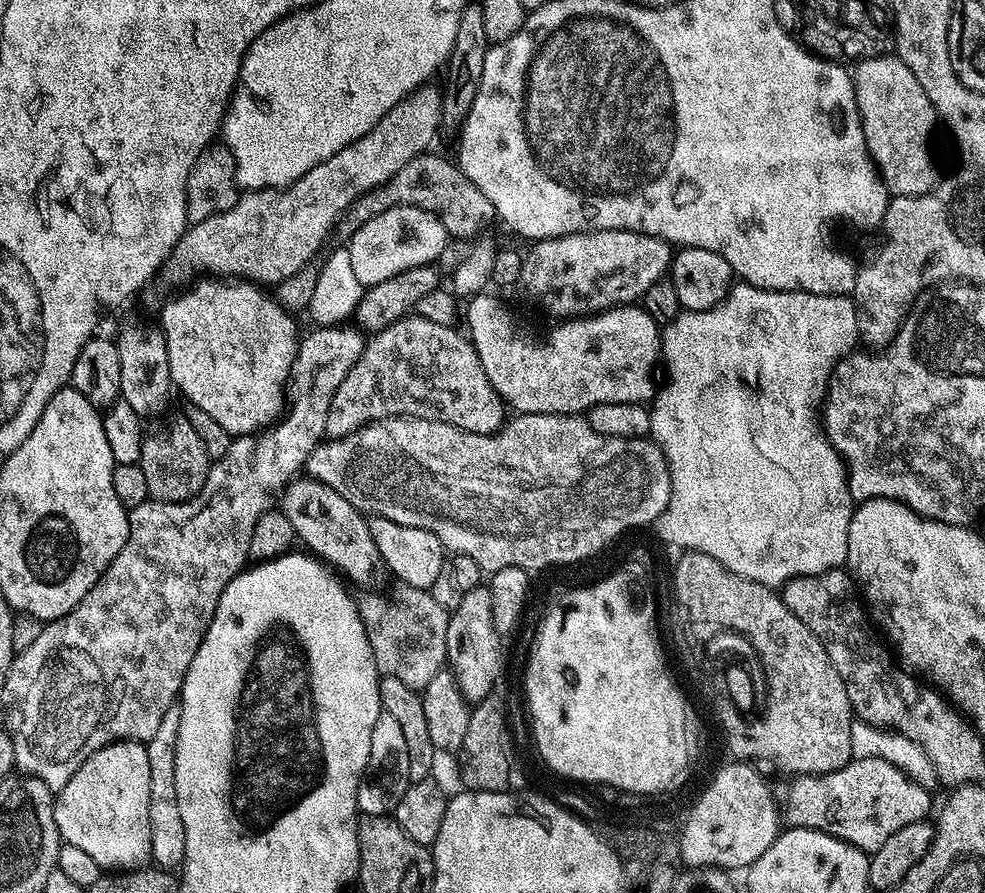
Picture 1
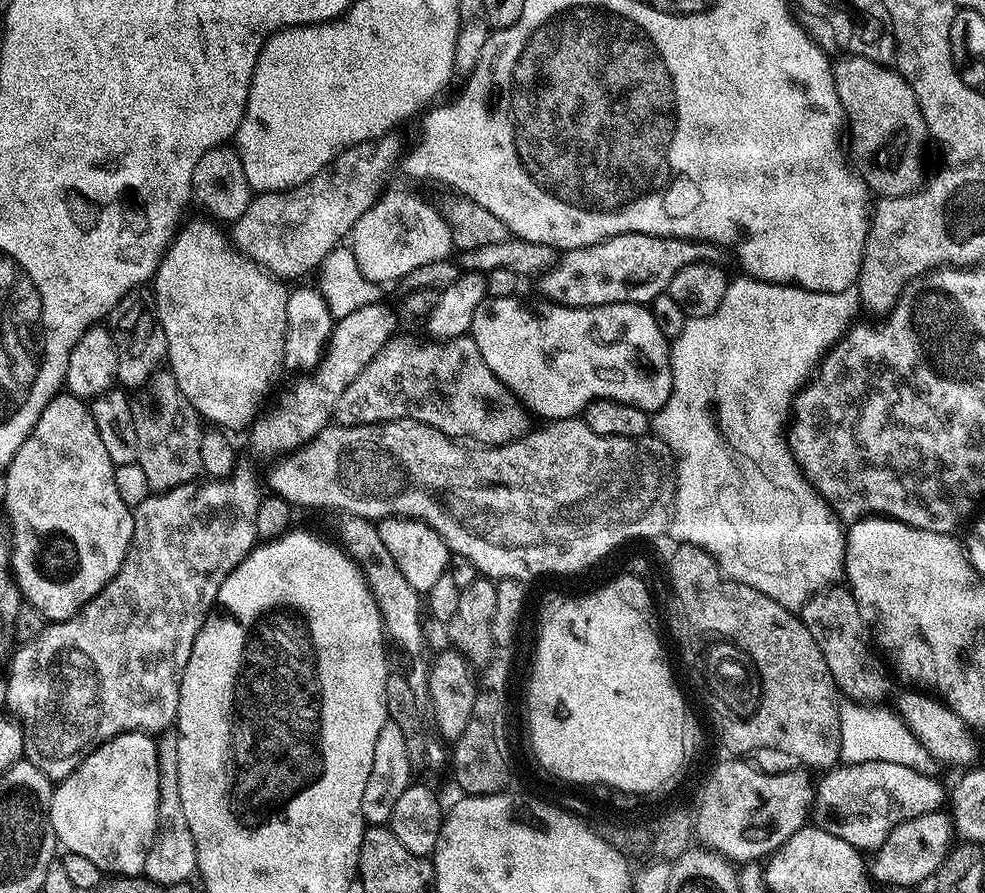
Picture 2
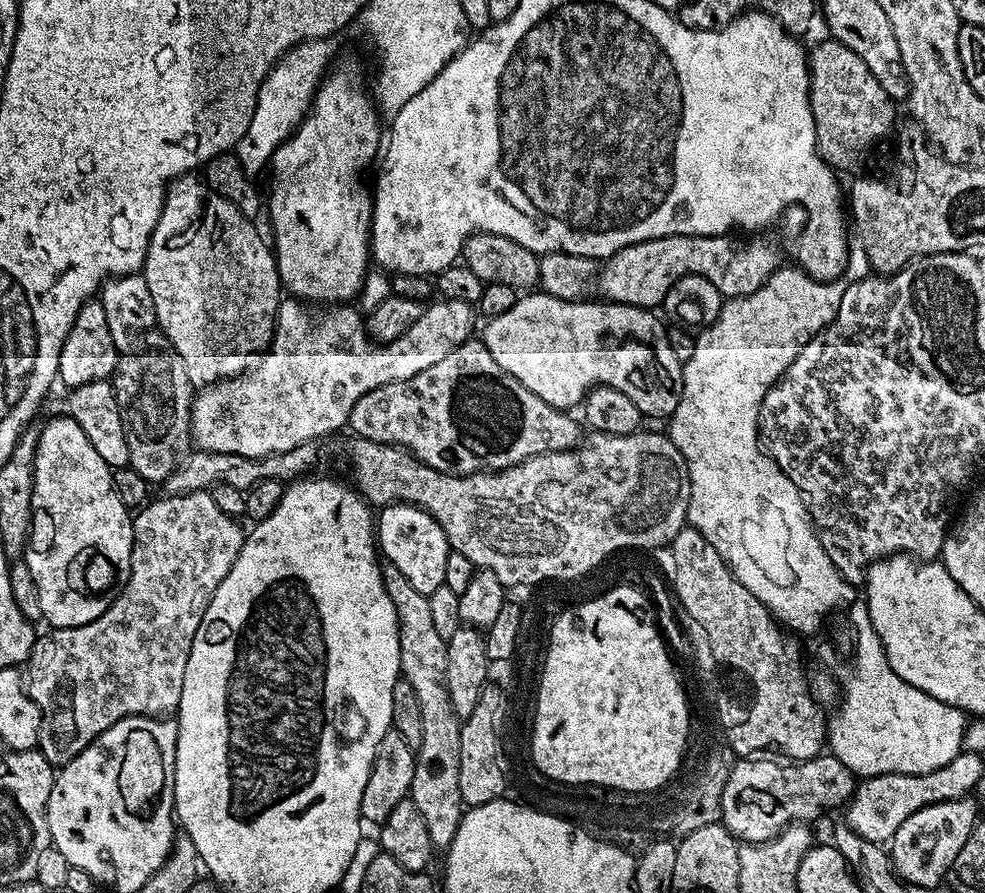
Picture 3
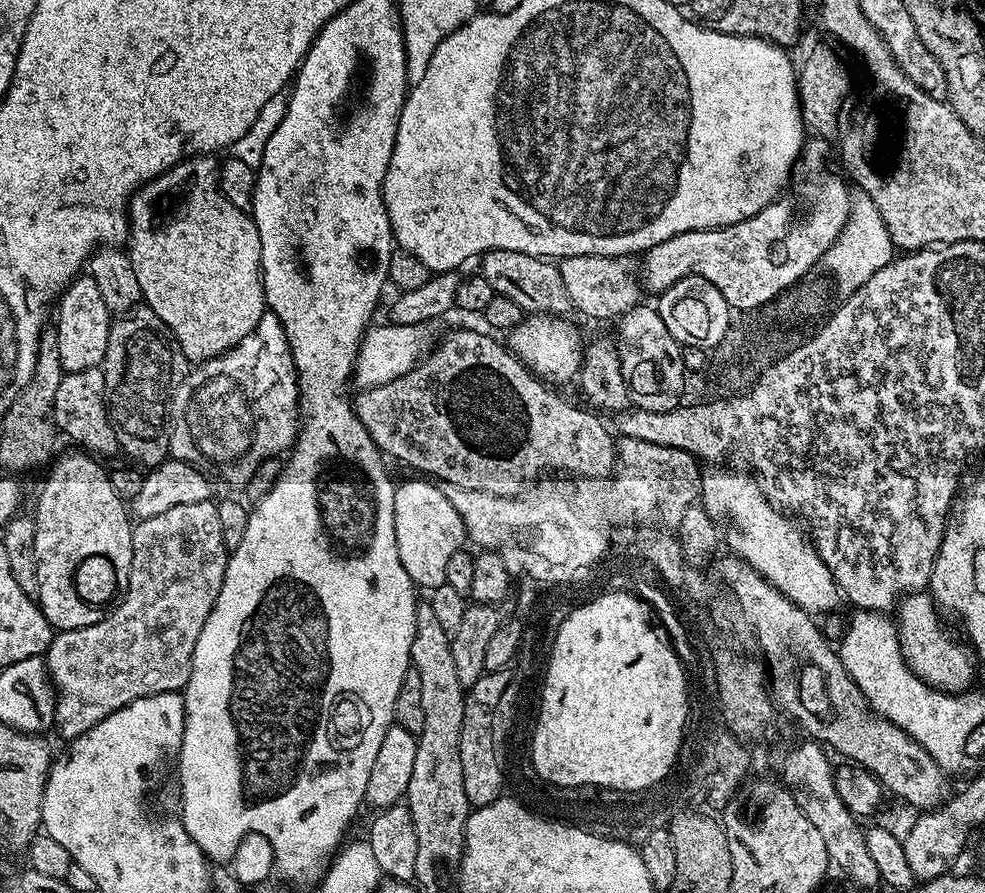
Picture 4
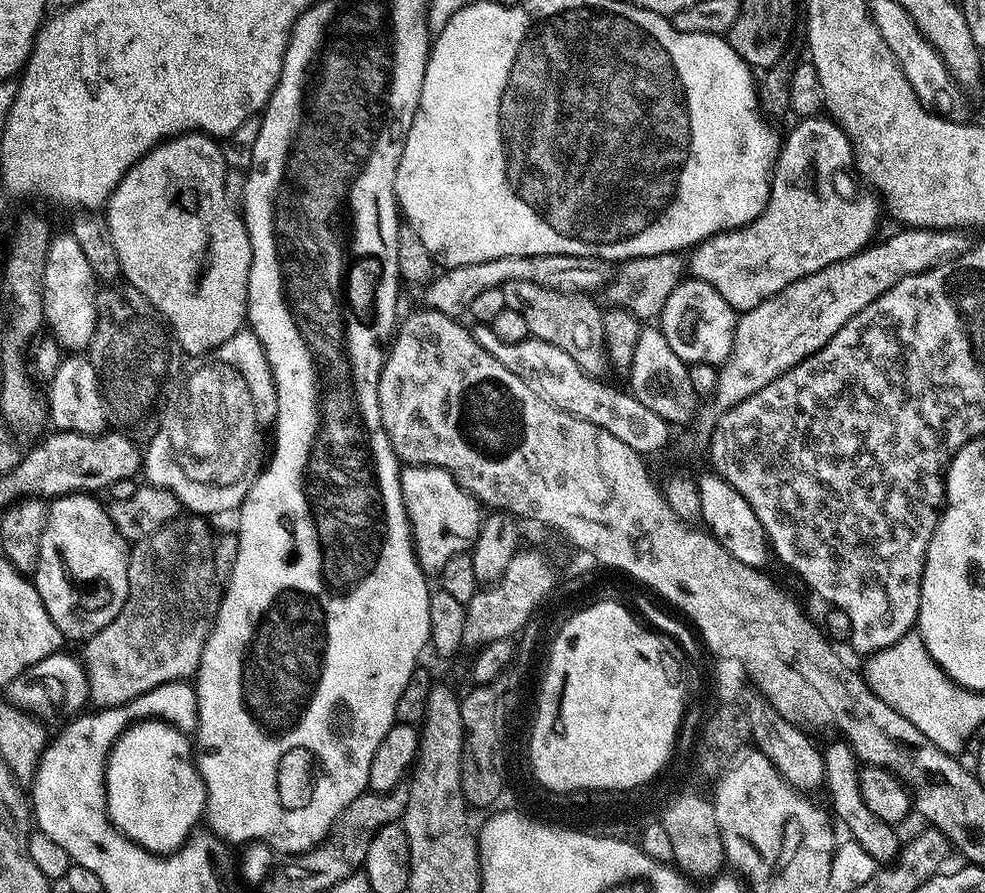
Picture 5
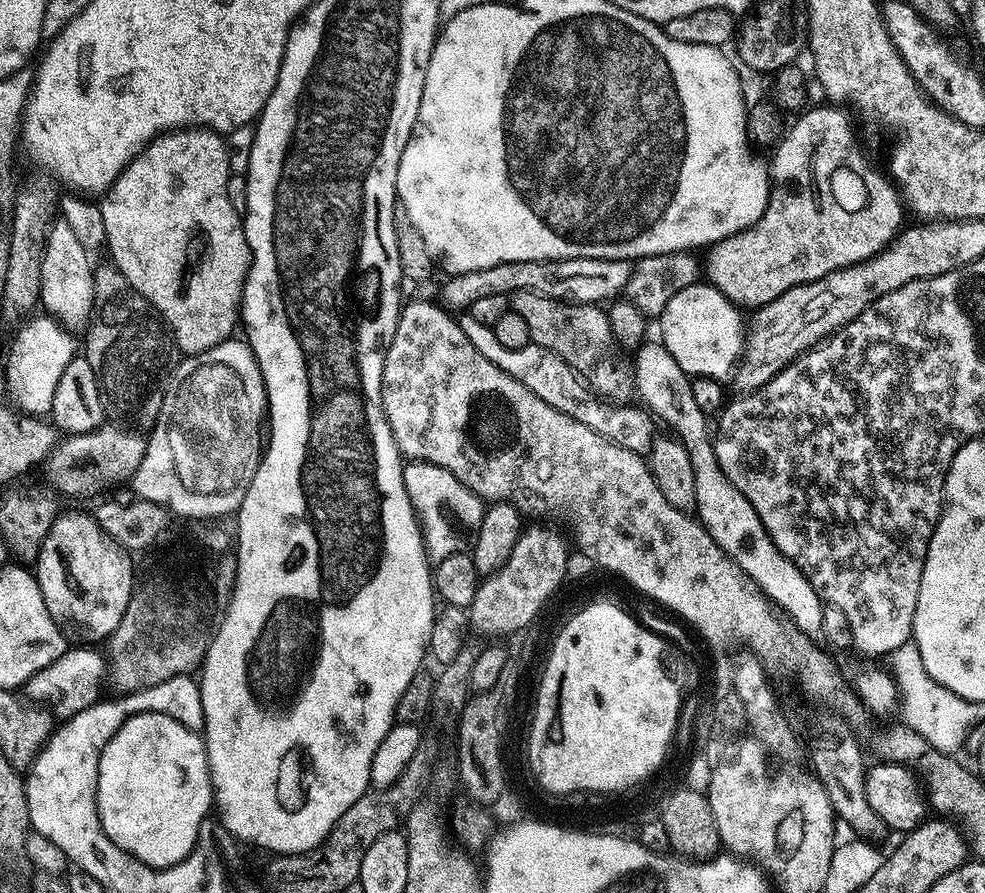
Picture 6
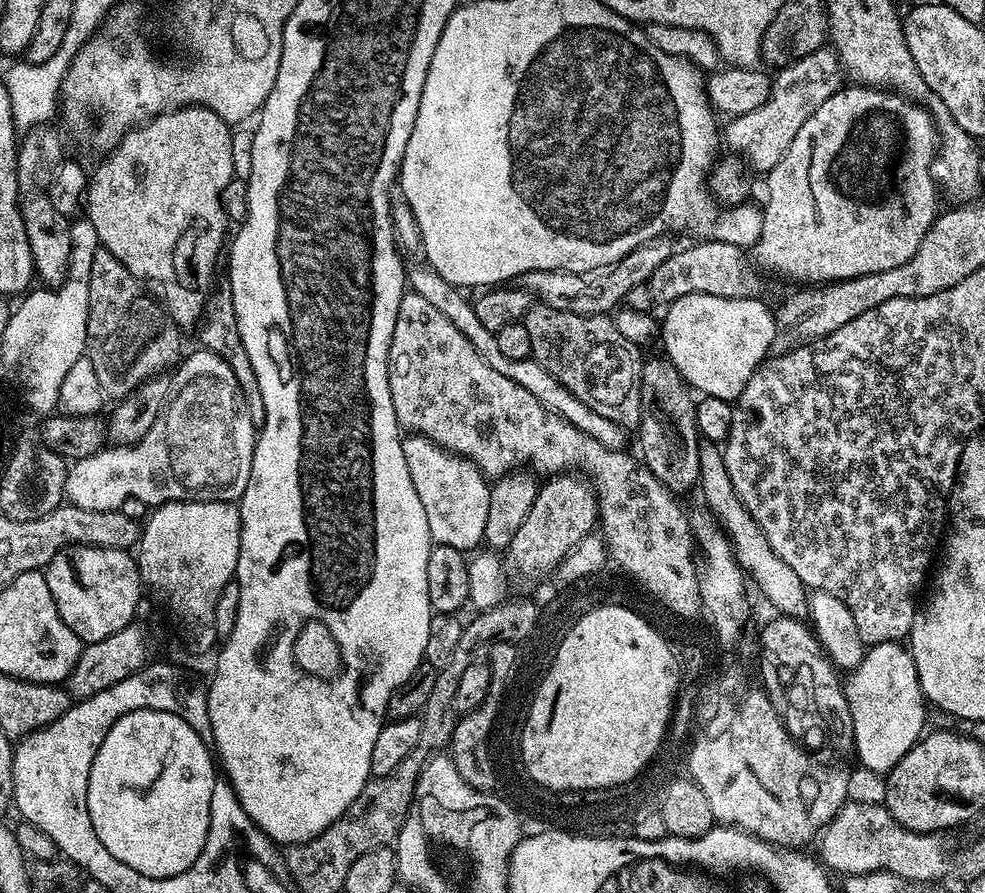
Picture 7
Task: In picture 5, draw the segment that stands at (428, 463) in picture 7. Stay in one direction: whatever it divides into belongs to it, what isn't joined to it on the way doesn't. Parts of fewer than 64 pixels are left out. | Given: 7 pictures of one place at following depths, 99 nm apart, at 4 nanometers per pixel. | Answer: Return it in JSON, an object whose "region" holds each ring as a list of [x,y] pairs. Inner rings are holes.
{"region":[[[401,467],[400,489],[408,524],[412,528],[412,547],[416,561],[424,573],[439,574],[442,566],[450,562],[450,558],[468,552],[478,538],[482,523],[481,505],[445,468]]]}

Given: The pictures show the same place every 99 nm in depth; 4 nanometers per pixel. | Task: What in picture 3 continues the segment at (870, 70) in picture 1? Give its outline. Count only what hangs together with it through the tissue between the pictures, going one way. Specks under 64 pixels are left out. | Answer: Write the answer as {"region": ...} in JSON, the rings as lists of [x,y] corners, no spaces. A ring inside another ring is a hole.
{"region":[[[828,38],[816,44],[807,53],[808,81],[814,126],[816,127],[816,148],[820,156],[837,173],[852,172],[856,163],[892,132],[896,124],[896,108],[888,97],[885,85],[850,50],[836,38]]]}

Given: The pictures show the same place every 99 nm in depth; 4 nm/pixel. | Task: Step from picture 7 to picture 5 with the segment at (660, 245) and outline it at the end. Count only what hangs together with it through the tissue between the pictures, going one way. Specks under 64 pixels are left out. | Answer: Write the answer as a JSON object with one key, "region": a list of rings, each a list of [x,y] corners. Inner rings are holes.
{"region":[[[542,254],[541,256],[507,256],[506,258],[494,258],[493,260],[487,260],[486,262],[474,262],[473,264],[458,266],[457,268],[444,268],[439,274],[433,276],[431,282],[423,289],[423,307],[433,312],[441,312],[442,314],[446,314],[453,318],[460,318],[467,313],[470,302],[474,302],[474,298],[478,298],[478,294],[482,294],[482,290],[499,288],[506,282],[512,282],[514,280],[520,282],[538,282],[540,286],[557,288],[561,292],[590,294],[594,292],[594,288],[598,287],[597,289],[599,289],[602,285],[605,285],[609,278],[609,261],[597,260],[595,256]]]}

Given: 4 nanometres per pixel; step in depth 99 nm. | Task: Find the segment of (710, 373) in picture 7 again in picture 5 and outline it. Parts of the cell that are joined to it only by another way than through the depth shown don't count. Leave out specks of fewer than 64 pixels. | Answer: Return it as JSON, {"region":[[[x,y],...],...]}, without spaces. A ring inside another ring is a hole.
{"region":[[[688,278],[678,285],[670,298],[666,298],[666,306],[658,317],[658,327],[666,342],[670,342],[670,350],[674,350],[685,364],[706,362],[719,366],[730,354],[737,319],[737,313],[725,302],[722,294],[714,290],[714,286]]]}

